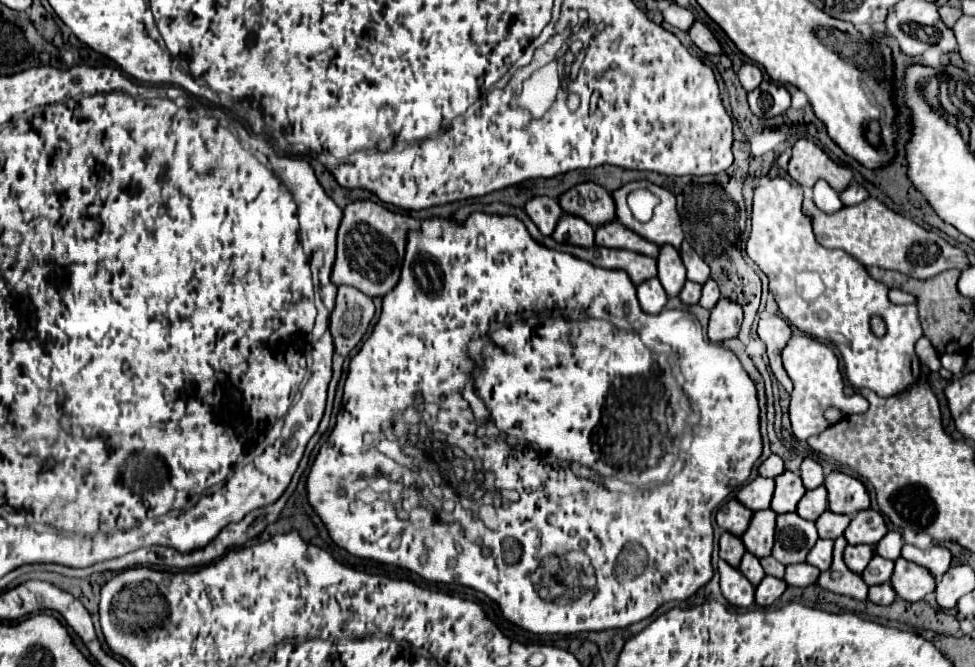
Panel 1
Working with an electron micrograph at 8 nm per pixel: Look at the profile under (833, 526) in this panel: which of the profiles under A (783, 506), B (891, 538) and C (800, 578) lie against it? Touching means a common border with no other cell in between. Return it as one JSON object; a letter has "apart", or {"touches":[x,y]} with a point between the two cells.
{"A":"apart","B":"apart","C":"apart"}

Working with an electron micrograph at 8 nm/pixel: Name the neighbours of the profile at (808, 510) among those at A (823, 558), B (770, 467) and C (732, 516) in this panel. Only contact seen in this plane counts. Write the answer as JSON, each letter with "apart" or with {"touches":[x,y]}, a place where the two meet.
{"A":"apart","B":"apart","C":"apart"}

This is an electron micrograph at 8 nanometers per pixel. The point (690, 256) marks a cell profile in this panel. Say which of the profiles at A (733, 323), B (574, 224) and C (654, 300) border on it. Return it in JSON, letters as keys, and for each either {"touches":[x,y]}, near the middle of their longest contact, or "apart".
{"A":"apart","B":"apart","C":"apart"}

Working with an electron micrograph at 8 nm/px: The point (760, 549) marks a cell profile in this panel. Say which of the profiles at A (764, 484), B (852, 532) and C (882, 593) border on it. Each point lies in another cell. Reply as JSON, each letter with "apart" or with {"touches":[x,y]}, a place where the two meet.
{"A":{"touches":[762,509]},"B":"apart","C":"apart"}

